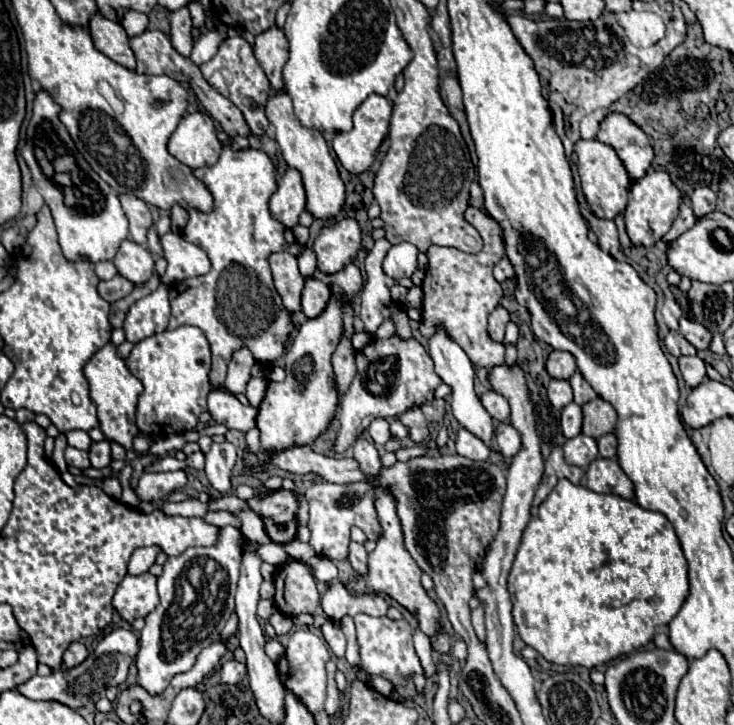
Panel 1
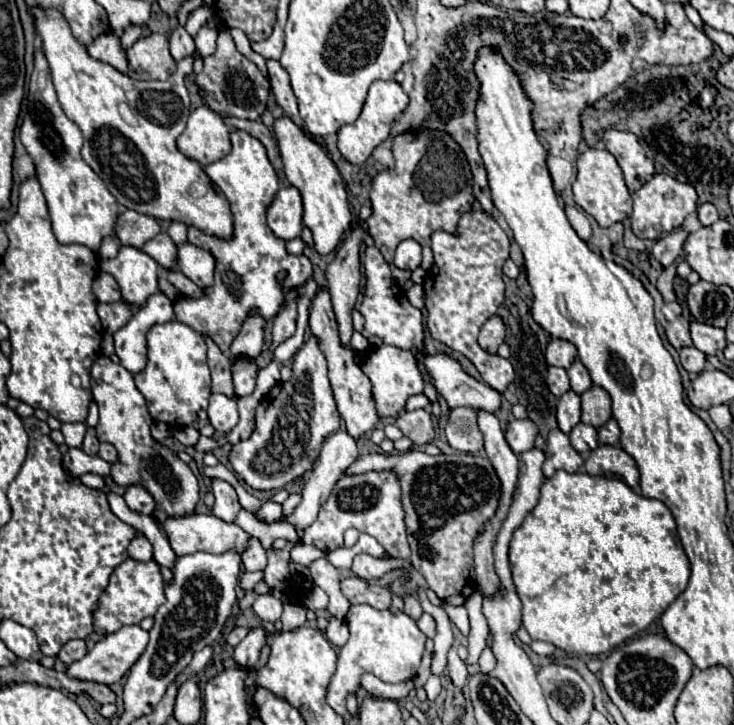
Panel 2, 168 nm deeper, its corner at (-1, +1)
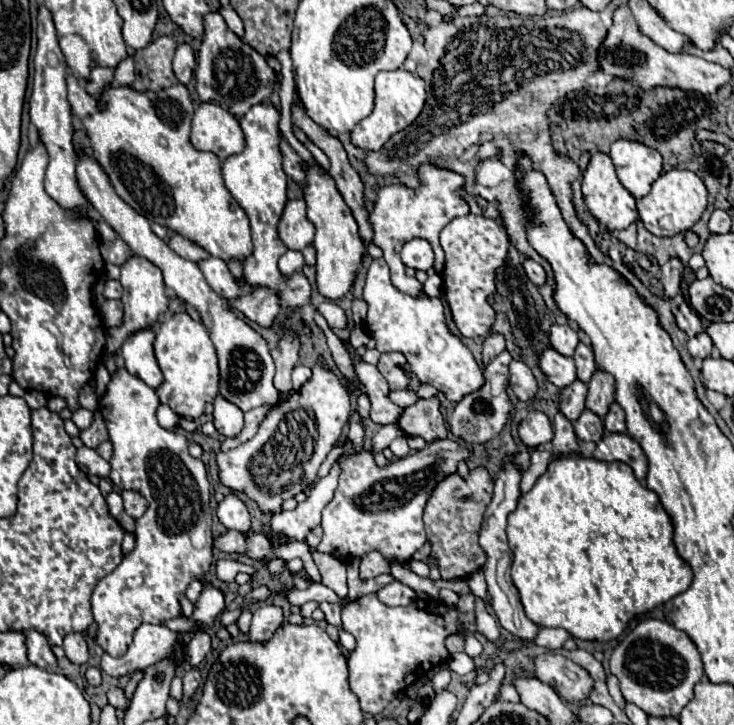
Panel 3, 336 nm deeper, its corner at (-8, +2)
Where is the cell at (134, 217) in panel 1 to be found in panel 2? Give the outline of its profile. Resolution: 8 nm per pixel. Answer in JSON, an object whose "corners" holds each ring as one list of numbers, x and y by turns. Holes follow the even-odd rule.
{"corners":[[125,211,119,215,115,223,115,237,121,245,131,245,131,247,141,247,143,237,153,239,159,233,159,225,153,217,135,213,135,211]]}

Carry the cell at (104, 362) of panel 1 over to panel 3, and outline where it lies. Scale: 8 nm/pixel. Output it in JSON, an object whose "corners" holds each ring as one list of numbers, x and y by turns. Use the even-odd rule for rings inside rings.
{"corners":[[118,368,118,370,112,374,110,384,106,386,106,394,104,394,104,408,102,408,102,404,100,404,100,412,102,412,102,416,104,416,104,420,106,420,106,428,108,428,108,434,110,434,110,442,112,442,112,446,114,446,114,456,112,456,112,460,110,460,110,466,112,466,110,480,112,480,120,490,136,490,136,492,140,492,140,494,148,500,148,504,150,504,148,510,146,510,146,514,136,520,136,548,134,548,128,556,124,556,122,562,118,564,118,568,116,568,112,574,108,574,106,578,102,578,102,580,96,584,94,592,92,592,92,600,90,600,90,602,92,602,92,614,94,614,94,622,96,622,96,626,98,626,98,630,96,630,96,642,98,642,106,652,110,652,112,656,122,656,122,654,126,652,126,648,128,648,130,642,132,642,132,634,134,634,134,630,136,630,140,624,162,624,164,620,182,616,178,598,186,592,186,586,188,586,188,582,190,582,192,578,202,578,202,576,208,572,210,562,212,562,212,530,210,530,212,516,210,516,210,504,208,504,210,482,208,482,208,476,206,476,206,468,204,468,202,460,196,460,196,458,192,458,192,456,188,454,188,440,186,440,182,434,160,428,160,424,158,424,158,420,156,420,156,410,158,410,158,406,160,406,160,400,158,400,158,396,156,396,154,388,146,386,138,376,132,376,126,368]]}

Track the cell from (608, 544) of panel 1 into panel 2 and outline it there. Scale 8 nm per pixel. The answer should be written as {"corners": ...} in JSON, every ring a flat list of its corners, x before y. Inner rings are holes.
{"corners":[[563,469,555,471,553,477,543,481,541,495,535,509,527,513,521,527,515,529,513,539,509,543,509,565,511,565,511,579,515,585,515,591,523,603,523,627,527,629,531,639,553,643,555,647,567,651,569,655,601,655,621,645,623,641,635,637,641,629,649,627,669,607,669,603,687,587,687,581,689,581,689,559,677,537,675,519,661,501,647,499,643,495,633,493,629,485,625,485,621,479,615,479,615,477,599,477,599,475,579,473,579,471,567,473]]}

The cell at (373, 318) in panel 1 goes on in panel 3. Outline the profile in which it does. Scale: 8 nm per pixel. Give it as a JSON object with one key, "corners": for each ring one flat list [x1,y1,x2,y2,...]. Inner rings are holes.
{"corners":[[382,257,374,259,368,268,363,299,368,302,366,330,376,340,376,350,402,352,412,368,412,374,416,374,424,384,438,388,450,402,458,402,484,386,484,374,472,352,458,336,450,334,444,324,442,300,430,296,412,298,400,292,392,284,389,268]]}

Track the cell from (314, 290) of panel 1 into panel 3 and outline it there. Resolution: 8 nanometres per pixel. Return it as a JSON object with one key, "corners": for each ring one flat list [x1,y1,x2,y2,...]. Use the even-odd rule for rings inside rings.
{"corners":[[362,358,352,362,354,372,356,372,356,382,348,380,348,378,340,378,340,384,348,390,350,396,358,398,358,396,368,396,370,400,370,420,374,424,392,424,396,422,404,408,400,408,398,404,394,404,390,400,390,388,384,380,384,376,378,372,376,366,366,364]]}

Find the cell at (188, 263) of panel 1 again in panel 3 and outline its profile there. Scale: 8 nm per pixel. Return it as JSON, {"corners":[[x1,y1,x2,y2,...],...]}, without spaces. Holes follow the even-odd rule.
{"corners":[[210,256,206,260,200,260,198,266,200,266,206,282,210,284,210,288,218,296,222,296,222,298,236,298,236,296,242,294,242,288,236,286,234,276,230,274,230,270,228,270,228,266,226,266,226,262,222,258]]}

